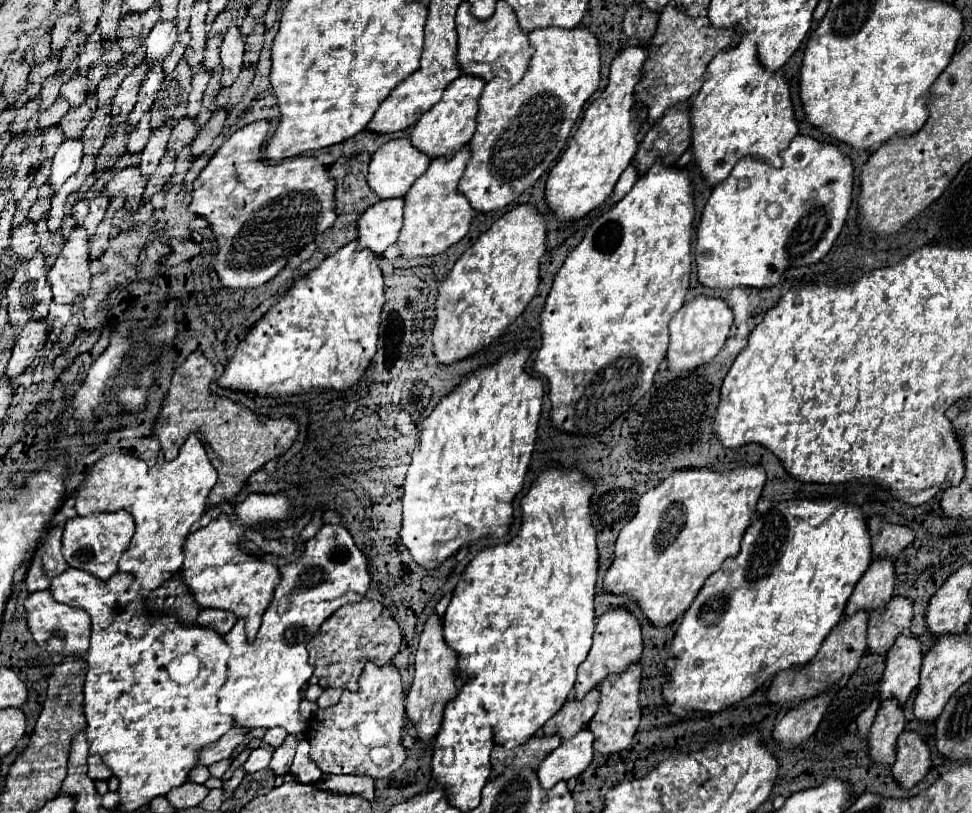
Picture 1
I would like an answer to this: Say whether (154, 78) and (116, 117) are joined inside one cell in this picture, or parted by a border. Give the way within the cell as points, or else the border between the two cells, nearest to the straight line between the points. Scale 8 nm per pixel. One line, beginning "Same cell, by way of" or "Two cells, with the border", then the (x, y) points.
Two cells, with the border (126, 121), (128, 115), (135, 107), (139, 88), (143, 80), (145, 80), (150, 67)

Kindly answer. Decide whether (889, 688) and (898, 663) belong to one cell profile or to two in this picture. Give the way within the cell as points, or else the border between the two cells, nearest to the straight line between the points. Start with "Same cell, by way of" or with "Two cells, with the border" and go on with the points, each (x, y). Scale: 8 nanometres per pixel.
Same cell, by way of (891, 675)

